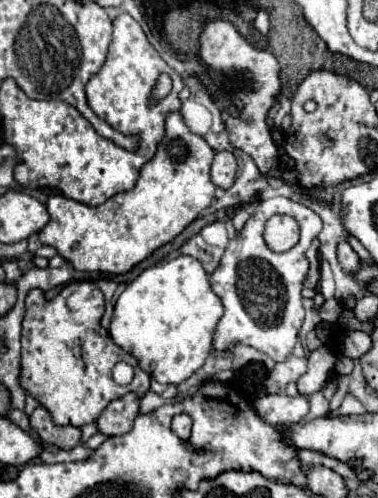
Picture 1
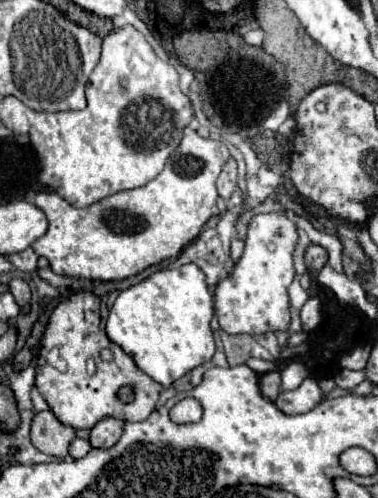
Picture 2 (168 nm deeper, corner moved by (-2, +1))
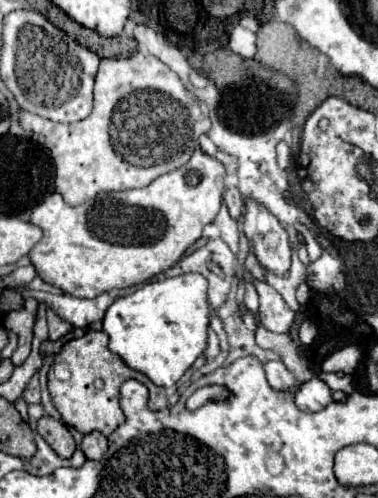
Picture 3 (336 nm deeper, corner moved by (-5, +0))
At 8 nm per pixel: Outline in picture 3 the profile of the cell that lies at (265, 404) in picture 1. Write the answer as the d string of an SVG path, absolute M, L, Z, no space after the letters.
M312 378L304 382L304 386L294 396L294 400L296 406L300 406L300 410L304 412L318 412L332 402L332 390L318 378Z

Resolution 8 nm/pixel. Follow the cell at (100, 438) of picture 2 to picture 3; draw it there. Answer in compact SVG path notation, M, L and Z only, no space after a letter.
M90 432L90 434L84 436L84 440L80 444L80 450L84 452L84 456L88 460L100 460L104 456L104 452L108 450L108 440L100 432Z

